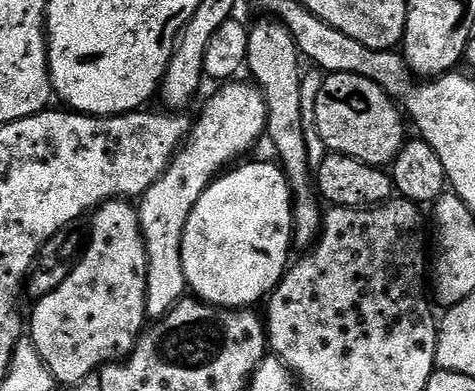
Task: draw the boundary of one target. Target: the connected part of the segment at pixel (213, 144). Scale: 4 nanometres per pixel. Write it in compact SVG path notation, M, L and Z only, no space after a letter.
M227 81L220 86L223 88L204 105L199 120L194 120L191 134L175 155L174 162L138 200L137 210L147 254L145 309L148 320L165 318L188 294L181 245L189 213L193 213L201 193L205 193L207 186L215 182L224 168L242 160L242 155L259 138L264 138L267 130L267 102L263 99L263 93L250 82L239 82Z

